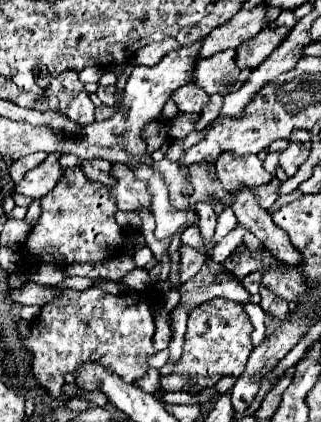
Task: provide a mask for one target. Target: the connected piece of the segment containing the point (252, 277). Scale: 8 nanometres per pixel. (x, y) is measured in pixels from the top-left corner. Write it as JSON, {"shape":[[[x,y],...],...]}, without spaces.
{"shape":[[[261,270],[259,272],[253,272],[253,274],[249,274],[249,276],[245,276],[243,280],[241,280],[241,284],[243,284],[243,288],[245,290],[249,290],[251,294],[257,294],[259,292],[259,288],[261,288]]]}

